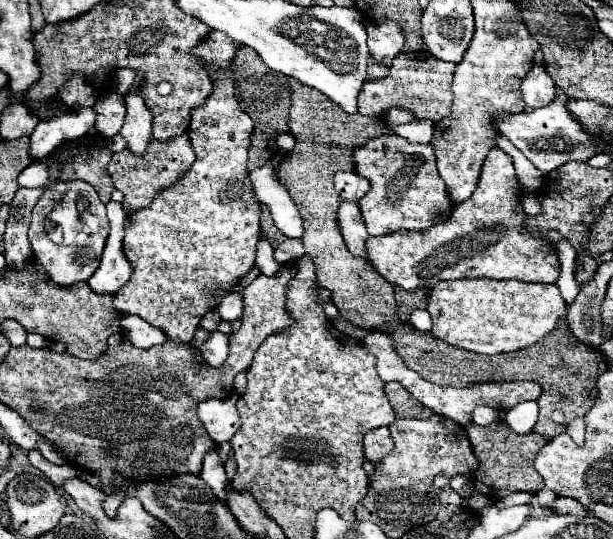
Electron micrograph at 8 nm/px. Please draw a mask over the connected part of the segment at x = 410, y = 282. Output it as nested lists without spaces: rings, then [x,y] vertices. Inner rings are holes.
[[[493,148],[481,168],[473,196],[451,212],[451,218],[419,234],[387,234],[367,238],[367,262],[391,284],[405,290],[429,290],[439,280],[491,278],[521,282],[557,282],[559,258],[533,234],[521,230],[523,212],[515,212],[523,192],[517,184],[511,156]]]

